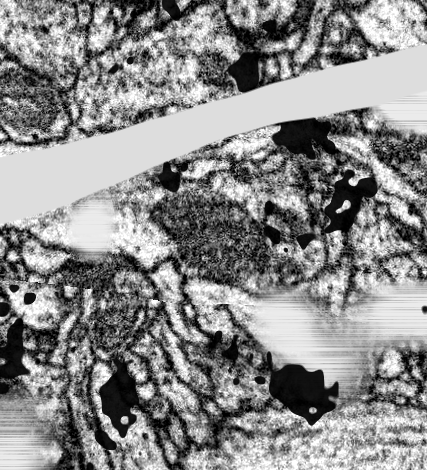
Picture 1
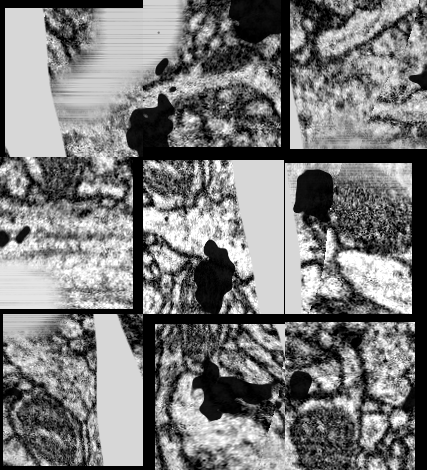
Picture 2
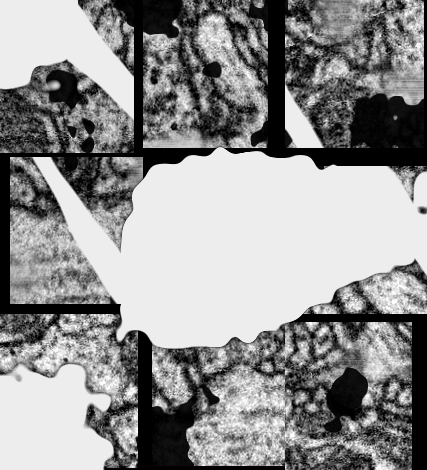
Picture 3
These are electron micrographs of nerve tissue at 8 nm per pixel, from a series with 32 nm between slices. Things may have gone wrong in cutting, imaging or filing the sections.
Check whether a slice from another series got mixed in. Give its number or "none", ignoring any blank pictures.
none

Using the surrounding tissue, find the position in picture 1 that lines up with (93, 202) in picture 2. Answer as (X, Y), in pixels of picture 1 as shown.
(386, 400)

